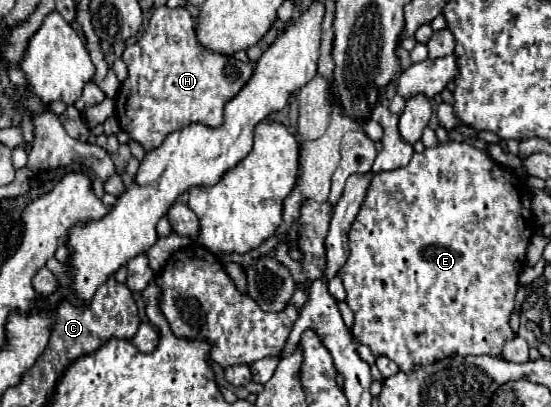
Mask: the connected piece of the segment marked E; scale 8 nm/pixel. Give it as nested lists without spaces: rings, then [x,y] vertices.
[[[449,142],[449,144],[439,144],[435,148],[425,148],[421,154],[413,154],[411,162],[403,168],[395,168],[389,172],[379,172],[373,176],[365,206],[361,206],[355,222],[351,224],[349,230],[349,258],[337,272],[339,278],[343,280],[347,298],[345,302],[355,314],[353,322],[353,336],[359,344],[365,344],[371,348],[373,356],[387,356],[393,360],[399,370],[411,372],[413,366],[427,366],[437,360],[449,358],[449,356],[501,356],[503,344],[517,334],[509,326],[509,316],[515,308],[515,292],[519,288],[519,272],[525,266],[525,254],[527,254],[527,244],[531,236],[535,234],[535,222],[533,222],[533,212],[531,212],[531,190],[511,172],[503,170],[499,164],[495,164],[485,152],[469,146],[469,144],[459,144],[459,142]]]

